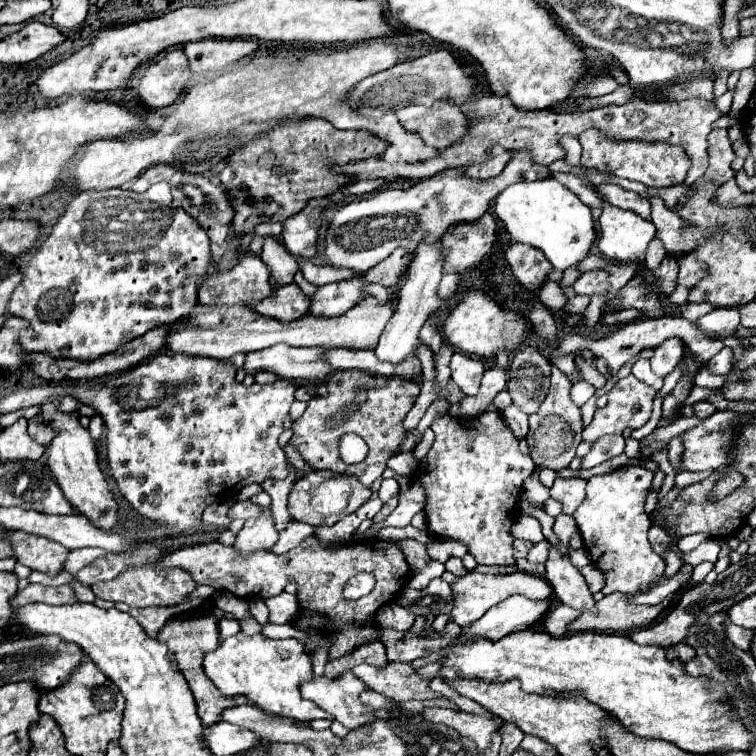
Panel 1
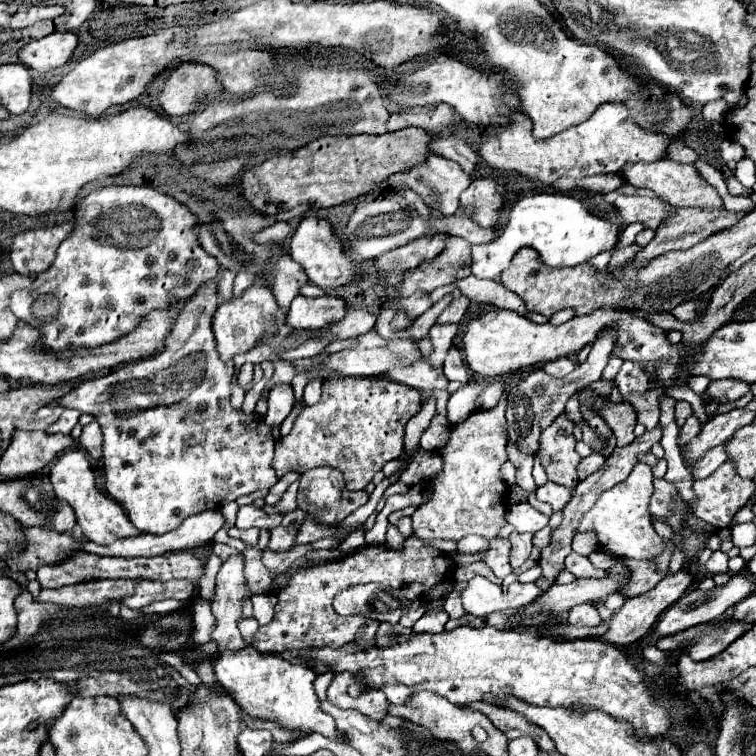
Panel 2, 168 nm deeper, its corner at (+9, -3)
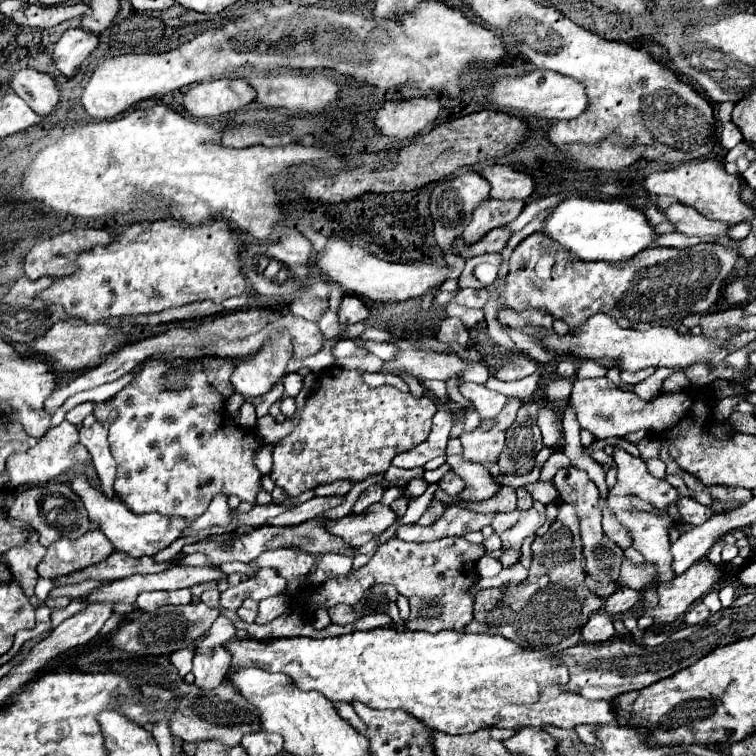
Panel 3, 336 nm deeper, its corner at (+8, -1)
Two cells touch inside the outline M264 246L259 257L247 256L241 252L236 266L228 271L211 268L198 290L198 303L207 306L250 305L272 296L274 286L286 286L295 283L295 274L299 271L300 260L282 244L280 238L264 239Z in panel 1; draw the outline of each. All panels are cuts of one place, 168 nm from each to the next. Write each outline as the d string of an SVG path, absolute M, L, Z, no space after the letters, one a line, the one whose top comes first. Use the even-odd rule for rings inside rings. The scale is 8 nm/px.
M268 237L263 242L263 250L259 257L268 267L274 286L295 283L300 260L288 252L280 238Z
M241 252L237 257L236 266L228 271L217 271L215 267L211 268L208 275L201 283L198 290L198 303L207 306L232 306L232 305L250 305L255 301L262 301L272 296L274 283L268 267L257 256L247 256Z

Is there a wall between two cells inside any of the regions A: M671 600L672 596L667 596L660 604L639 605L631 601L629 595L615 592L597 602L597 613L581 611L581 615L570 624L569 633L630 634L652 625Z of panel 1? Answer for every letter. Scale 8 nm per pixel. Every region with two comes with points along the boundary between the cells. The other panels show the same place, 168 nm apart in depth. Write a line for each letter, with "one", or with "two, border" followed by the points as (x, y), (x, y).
A: one

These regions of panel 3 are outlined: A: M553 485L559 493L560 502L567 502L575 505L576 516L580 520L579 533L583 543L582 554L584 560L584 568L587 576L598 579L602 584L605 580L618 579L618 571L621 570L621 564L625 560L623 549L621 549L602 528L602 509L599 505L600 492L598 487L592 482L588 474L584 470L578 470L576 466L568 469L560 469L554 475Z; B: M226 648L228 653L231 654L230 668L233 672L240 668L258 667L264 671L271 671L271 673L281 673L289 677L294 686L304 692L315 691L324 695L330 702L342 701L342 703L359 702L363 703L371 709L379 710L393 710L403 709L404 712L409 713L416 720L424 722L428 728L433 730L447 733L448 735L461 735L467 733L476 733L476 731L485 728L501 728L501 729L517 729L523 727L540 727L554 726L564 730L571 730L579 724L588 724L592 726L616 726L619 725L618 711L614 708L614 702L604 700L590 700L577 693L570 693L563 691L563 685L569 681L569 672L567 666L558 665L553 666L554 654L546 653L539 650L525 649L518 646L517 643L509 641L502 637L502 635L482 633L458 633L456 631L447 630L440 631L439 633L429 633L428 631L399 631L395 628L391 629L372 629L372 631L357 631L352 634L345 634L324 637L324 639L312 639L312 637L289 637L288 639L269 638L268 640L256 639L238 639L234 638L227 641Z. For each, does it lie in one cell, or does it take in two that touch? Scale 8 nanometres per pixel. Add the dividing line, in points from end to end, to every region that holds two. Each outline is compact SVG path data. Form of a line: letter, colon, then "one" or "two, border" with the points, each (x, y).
A: one
B: one

